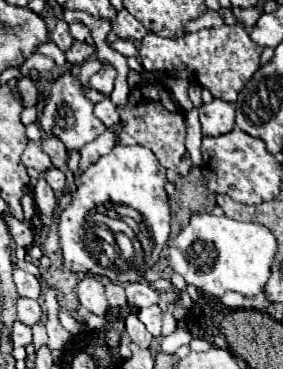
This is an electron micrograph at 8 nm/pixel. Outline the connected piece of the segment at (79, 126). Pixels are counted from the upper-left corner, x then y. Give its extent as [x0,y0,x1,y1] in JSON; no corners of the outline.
[38,57,106,151]

